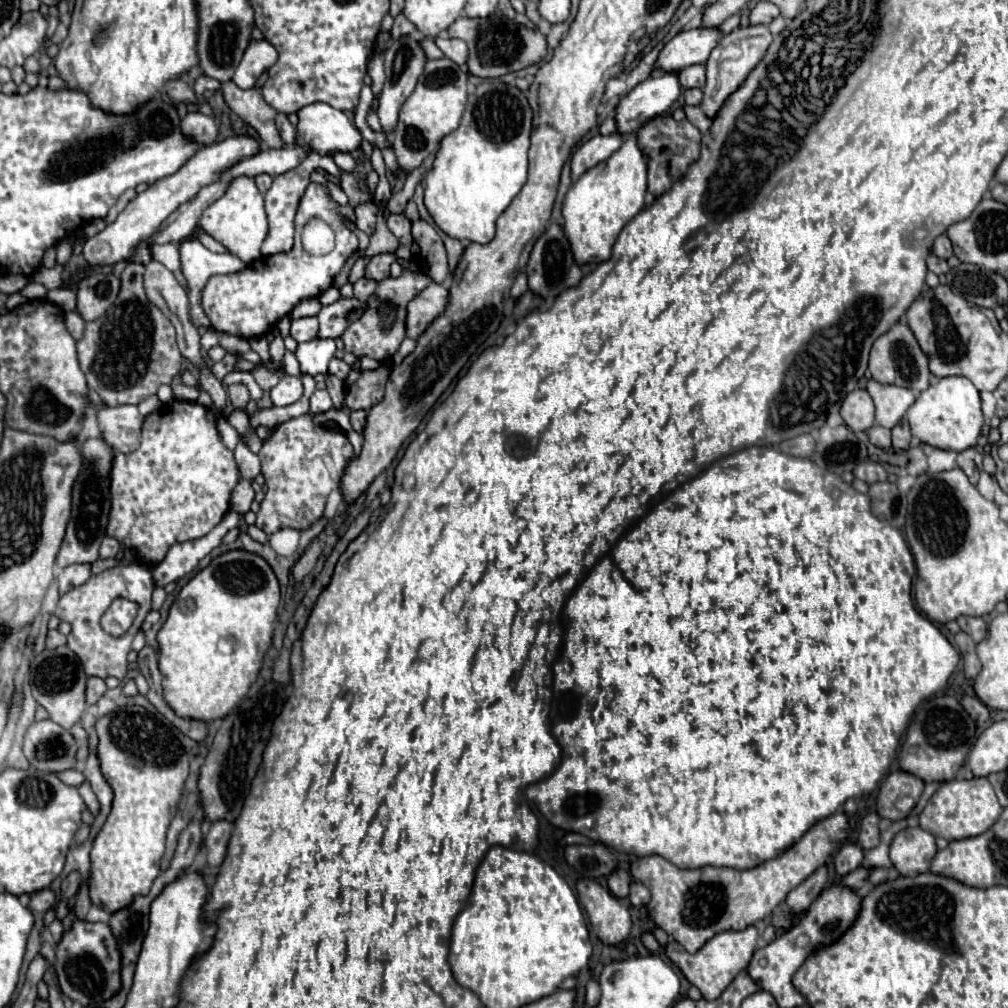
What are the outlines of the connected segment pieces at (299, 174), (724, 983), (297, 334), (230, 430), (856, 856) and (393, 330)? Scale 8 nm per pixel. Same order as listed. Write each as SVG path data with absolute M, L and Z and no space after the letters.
M313 150L307 152L307 156L301 160L301 164L297 164L295 168L291 168L289 172L275 176L273 178L273 186L269 188L269 192L265 194L265 212L267 212L267 220L269 220L269 234L261 246L261 254L263 256L271 256L277 252L289 252L293 246L293 216L297 212L297 200L301 200L301 192L305 192L305 184L309 184L309 174L315 168L327 168L333 170L333 176L339 176L341 170L337 168L337 164L333 162L331 156L317 156Z
M749 926L741 932L721 932L717 936L713 936L699 952L695 954L689 954L681 944L677 942L669 942L667 944L667 956L671 958L671 962L675 966L679 966L679 970L685 974L685 978L697 986L703 994L705 1000L715 1000L723 994L723 990L733 982L733 978L743 970L747 968L753 952L755 952L755 946L757 946L757 930L755 926Z
M311 316L311 318L299 318L299 320L291 322L291 336L297 342L313 340L313 338L317 338L317 332L319 332L319 322L317 322L315 316Z
M222 416L218 418L217 429L224 445L233 451L239 441L239 436L235 428L226 419Z
M843 844L835 854L833 862L835 862L837 874L845 876L853 872L853 868L857 868L859 862L863 862L863 848L859 844Z
M403 270L403 274L399 278L387 278L387 280L381 280L379 286L377 286L377 292L369 298L369 308L367 312L361 316L361 320L357 324L351 324L345 334L341 336L343 344L345 344L345 350L355 354L357 358L361 356L369 356L369 358L375 358L379 362L391 358L401 340L405 338L405 318L407 318L407 304L421 294L423 288L429 286L429 278L423 274L423 272L409 272L409 270Z

